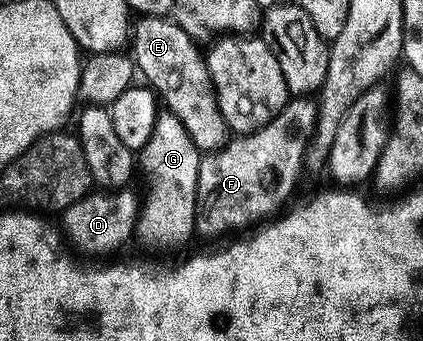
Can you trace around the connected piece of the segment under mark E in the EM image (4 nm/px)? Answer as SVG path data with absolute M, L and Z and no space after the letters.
M139 16L133 22L128 38L128 49L141 80L154 90L161 104L162 101L166 104L163 105L165 112L176 115L176 119L184 123L188 139L196 143L198 150L210 153L226 144L228 130L216 103L214 84L206 70L203 50L198 50L198 45L199 42L189 37L170 17Z

